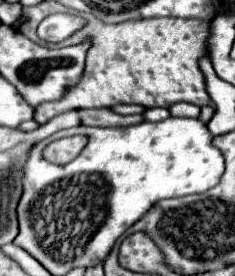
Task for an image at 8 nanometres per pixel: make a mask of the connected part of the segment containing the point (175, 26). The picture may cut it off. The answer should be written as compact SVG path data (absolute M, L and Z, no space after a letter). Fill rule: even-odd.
M97 18L87 20L87 24L81 28L81 34L67 38L61 42L61 46L69 46L75 42L81 42L83 36L91 36L91 48L87 51L85 68L80 83L71 90L65 98L59 102L47 102L47 120L53 116L77 110L77 108L113 108L115 104L141 104L143 108L155 108L163 106L169 108L177 102L189 102L189 104L209 104L205 86L203 86L203 74L197 66L197 60L207 52L207 34L209 34L209 22L201 20L181 20L181 18L149 18L149 20L133 20L133 22L121 22L121 24L103 24Z

